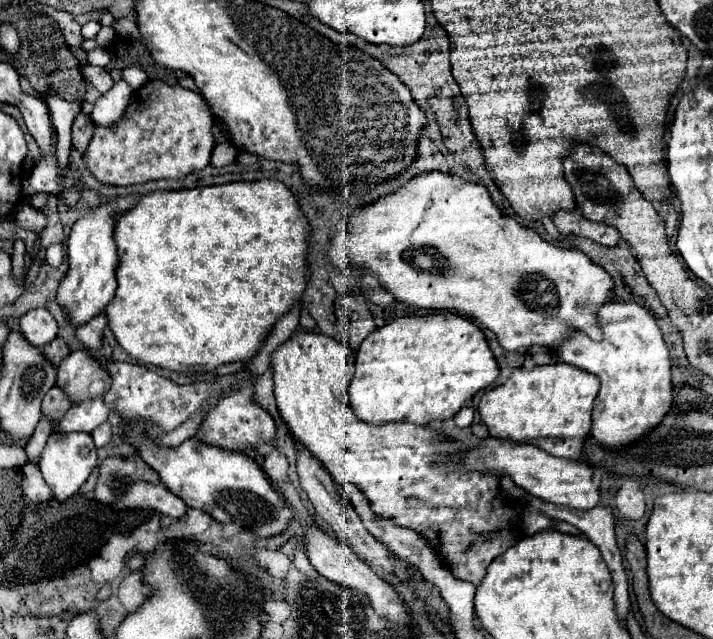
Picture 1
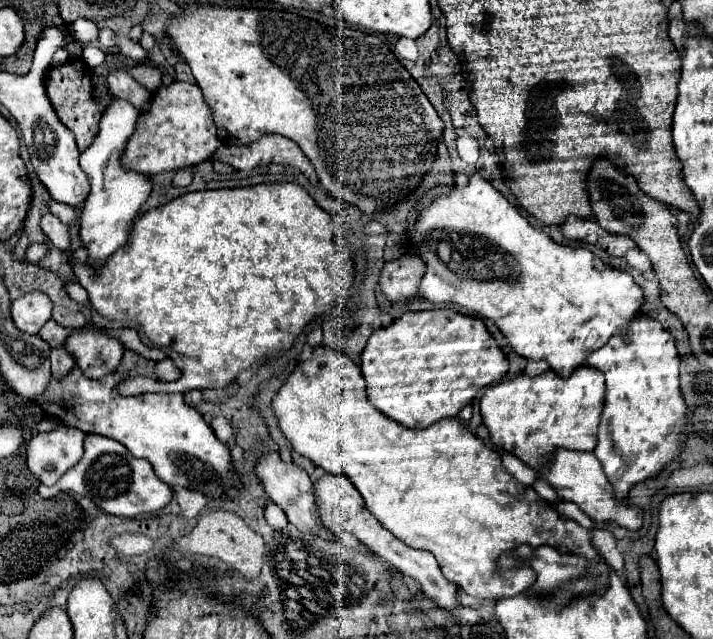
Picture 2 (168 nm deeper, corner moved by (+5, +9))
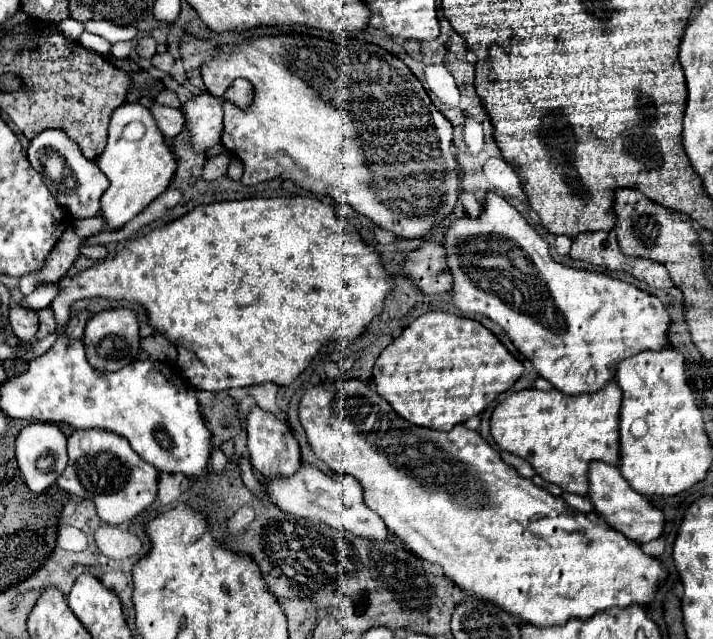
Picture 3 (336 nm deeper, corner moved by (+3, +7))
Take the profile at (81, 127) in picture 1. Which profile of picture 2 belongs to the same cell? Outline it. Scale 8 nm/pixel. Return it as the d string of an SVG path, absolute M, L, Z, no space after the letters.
M79 57L79 59L67 59L63 65L57 65L57 67L49 67L45 71L45 91L47 91L47 97L53 105L59 121L73 131L73 135L77 139L77 147L83 153L97 137L99 119L105 111L105 107L95 103L95 99L93 99L93 83L91 83L89 65Z

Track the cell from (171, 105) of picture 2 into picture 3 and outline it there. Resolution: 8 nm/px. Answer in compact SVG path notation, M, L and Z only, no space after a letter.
M201 93L185 101L183 115L189 147L195 153L207 153L221 143L223 131L223 99L211 93Z

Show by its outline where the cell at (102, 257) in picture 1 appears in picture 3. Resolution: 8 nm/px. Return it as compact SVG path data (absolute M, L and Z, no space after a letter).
M123 103L115 109L109 123L109 139L103 153L95 159L97 167L107 175L109 187L101 195L101 217L111 231L119 231L137 217L155 197L159 197L175 173L175 155L167 145L167 139L159 133L147 107L139 103Z

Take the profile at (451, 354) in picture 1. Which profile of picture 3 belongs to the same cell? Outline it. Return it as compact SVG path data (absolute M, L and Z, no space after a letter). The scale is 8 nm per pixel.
M429 311L405 327L403 333L379 353L373 367L373 383L377 393L413 425L449 431L453 425L479 415L499 393L509 389L521 377L521 373L523 365L479 321L445 311Z

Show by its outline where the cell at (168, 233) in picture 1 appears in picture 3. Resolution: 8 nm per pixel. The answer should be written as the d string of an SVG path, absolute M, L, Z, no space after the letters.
M251 197L251 199L241 199L241 201L221 201L221 203L209 203L209 205L199 205L193 211L185 213L183 217L165 223L153 231L149 231L143 237L129 239L117 255L95 263L93 267L85 269L83 273L75 277L61 277L59 279L61 293L53 299L51 307L55 311L57 328L62 329L67 326L70 320L70 306L77 299L93 299L93 297L103 297L103 299L117 299L117 301L129 301L129 303L139 303L147 311L147 323L149 327L155 329L155 333L163 335L169 343L173 343L179 351L185 351L193 355L193 359L179 361L179 371L183 377L193 385L195 389L205 389L205 391L225 391L233 387L249 387L257 383L277 383L277 385L289 385L295 381L295 377L305 371L305 367L311 363L311 359L319 353L321 345L329 339L349 339L353 341L357 335L361 335L367 325L371 323L373 317L377 317L383 309L385 295L393 289L391 275L383 269L379 253L363 243L359 233L351 223L347 223L343 217L339 217L333 209L333 205L313 199L313 197L295 197L285 199L285 197Z

